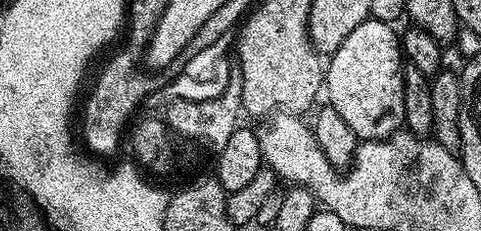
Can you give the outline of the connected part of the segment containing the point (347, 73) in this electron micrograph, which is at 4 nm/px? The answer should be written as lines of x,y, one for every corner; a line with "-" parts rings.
366,19
354,30
350,30
346,42
338,46
336,52
331,53
326,64
326,96
327,103
342,119
348,123
350,130
361,141
387,140
395,132
401,131
404,122
404,107
402,106
402,90
404,89
404,65
401,51
401,37
393,25
381,20

